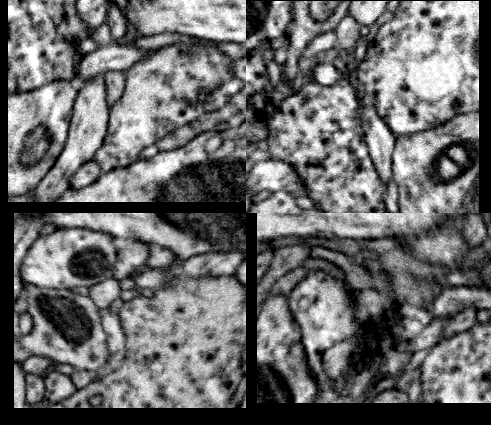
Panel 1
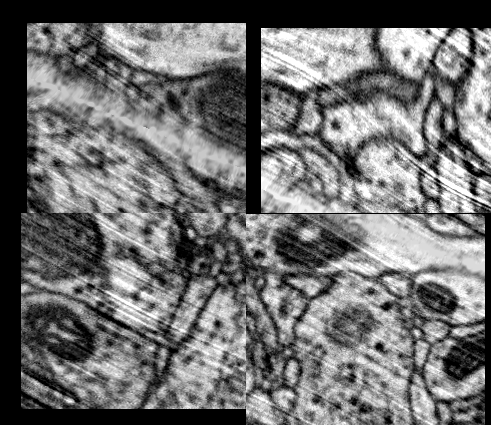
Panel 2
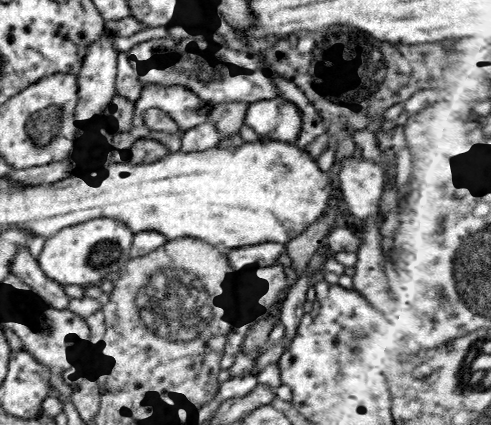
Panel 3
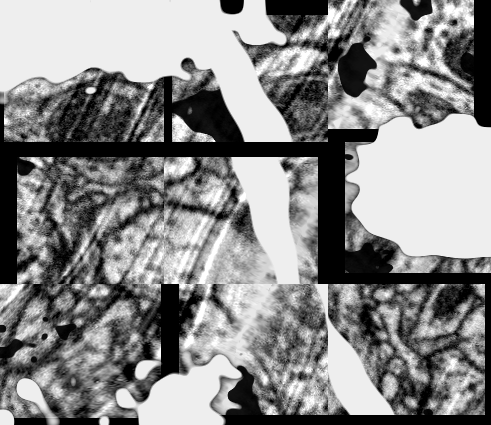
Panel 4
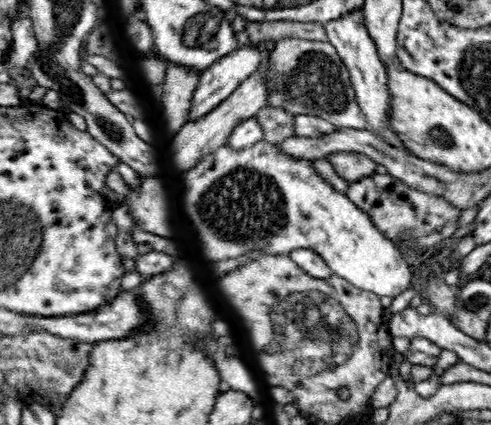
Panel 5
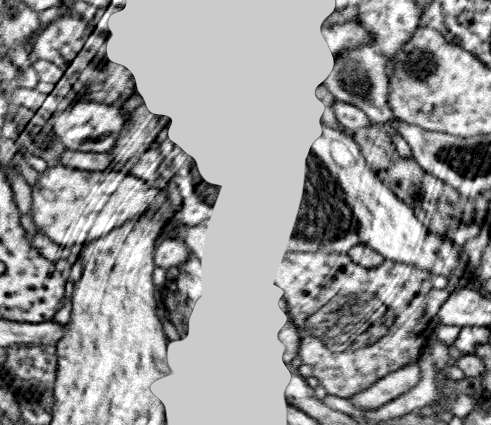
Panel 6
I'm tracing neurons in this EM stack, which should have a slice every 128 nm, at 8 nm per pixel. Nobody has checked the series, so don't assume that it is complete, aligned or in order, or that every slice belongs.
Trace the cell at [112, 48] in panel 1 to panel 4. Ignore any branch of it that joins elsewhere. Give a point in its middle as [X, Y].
[314, 105]

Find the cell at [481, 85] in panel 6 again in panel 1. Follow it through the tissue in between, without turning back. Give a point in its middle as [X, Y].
[18, 143]

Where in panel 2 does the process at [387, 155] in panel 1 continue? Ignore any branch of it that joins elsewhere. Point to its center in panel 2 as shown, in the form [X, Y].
[198, 288]

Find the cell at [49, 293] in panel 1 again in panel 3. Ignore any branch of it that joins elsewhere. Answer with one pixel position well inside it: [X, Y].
[57, 337]

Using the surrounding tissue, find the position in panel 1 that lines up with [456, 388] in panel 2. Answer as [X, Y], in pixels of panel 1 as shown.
[70, 350]

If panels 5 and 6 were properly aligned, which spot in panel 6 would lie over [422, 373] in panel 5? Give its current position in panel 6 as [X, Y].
[464, 355]

